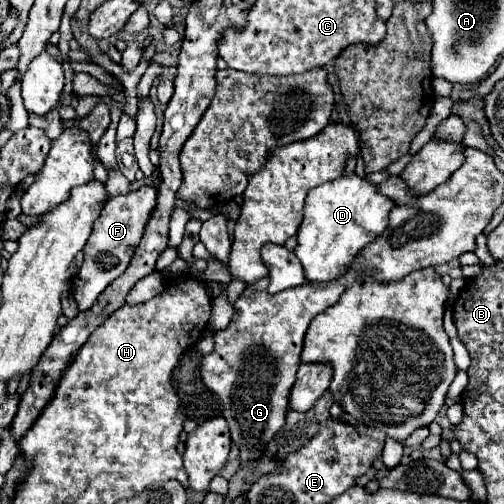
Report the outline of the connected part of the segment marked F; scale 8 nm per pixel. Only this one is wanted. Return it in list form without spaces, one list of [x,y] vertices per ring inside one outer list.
[[[142,186],[138,192],[128,192],[124,196],[110,198],[104,204],[102,216],[96,218],[92,234],[84,246],[84,262],[80,266],[80,272],[72,280],[72,294],[78,304],[78,310],[88,310],[96,302],[100,292],[104,292],[104,288],[126,270],[136,246],[140,244],[144,226],[154,204],[156,190],[152,186]]]

